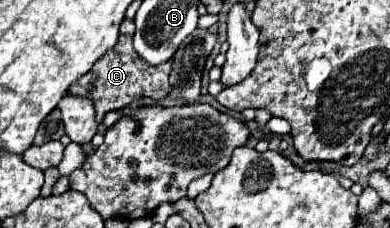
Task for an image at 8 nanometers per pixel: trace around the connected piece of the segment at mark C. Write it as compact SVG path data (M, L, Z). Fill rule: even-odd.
M125 19L121 23L117 45L111 51L107 51L103 55L103 59L99 59L91 67L91 71L87 71L87 75L83 75L79 81L75 81L69 87L69 93L89 97L95 103L97 121L101 121L107 111L127 107L131 101L135 101L139 97L151 97L155 101L167 97L167 91L169 91L167 79L169 79L169 71L171 71L171 61L161 63L159 67L151 67L151 65L143 63L139 59L137 51L133 49L133 33L135 33L135 23L131 19Z

